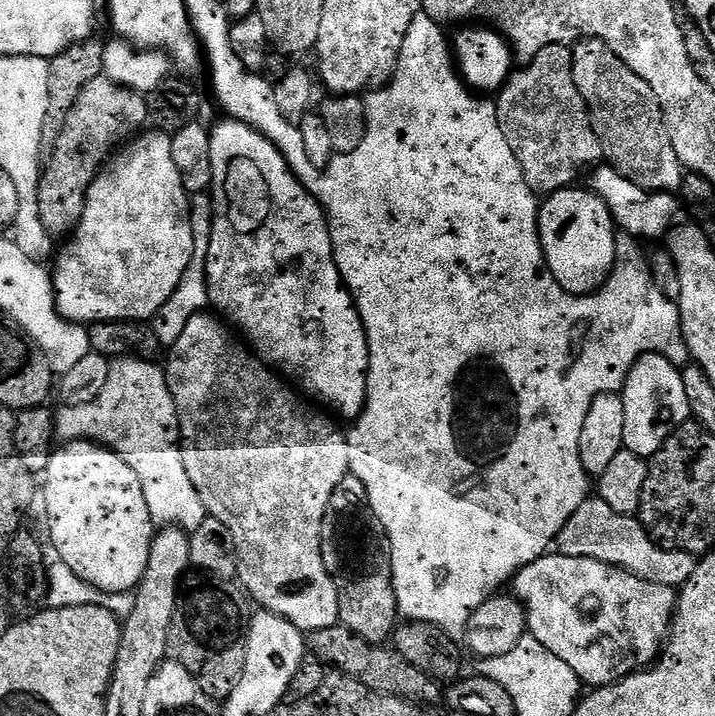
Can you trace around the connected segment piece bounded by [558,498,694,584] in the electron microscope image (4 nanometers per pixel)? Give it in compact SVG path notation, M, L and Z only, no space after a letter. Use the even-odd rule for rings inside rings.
M599 498L586 499L582 506L578 506L578 510L574 510L570 522L566 522L566 526L562 526L560 531L558 552L559 555L570 558L594 558L598 562L625 568L628 572L637 573L650 582L659 584L665 583L671 572L683 577L691 573L694 567L687 552L665 552L648 537L648 532L636 516L618 514L618 510L610 510L610 506L606 506L606 502Z

